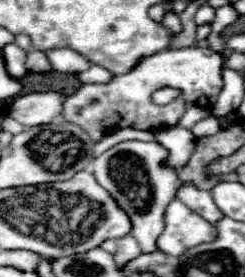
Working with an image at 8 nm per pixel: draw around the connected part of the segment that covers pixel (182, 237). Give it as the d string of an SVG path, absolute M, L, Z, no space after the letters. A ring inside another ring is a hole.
M173 199L165 211L165 229L157 239L159 251L181 257L189 247L217 239L217 227L189 211L181 199Z

